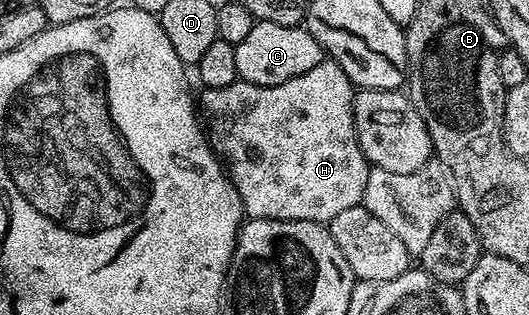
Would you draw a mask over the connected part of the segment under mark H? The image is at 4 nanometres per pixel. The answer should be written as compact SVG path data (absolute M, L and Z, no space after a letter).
M323 59L320 63L316 63L316 67L312 67L312 71L304 71L304 75L296 75L296 79L288 79L279 85L253 85L247 81L237 79L230 86L226 87L212 87L203 88L200 93L200 117L204 122L204 132L209 140L210 148L218 154L223 166L228 170L228 176L232 184L236 187L236 191L242 200L242 208L245 216L250 219L272 219L273 221L317 221L319 223L329 223L332 219L336 219L336 215L340 215L340 211L345 211L348 207L356 207L362 204L362 196L364 195L364 187L368 183L368 175L372 168L369 161L367 161L364 151L359 147L356 139L356 127L354 126L354 95L356 87L348 79L348 75L344 75L342 68L336 64L335 61Z

